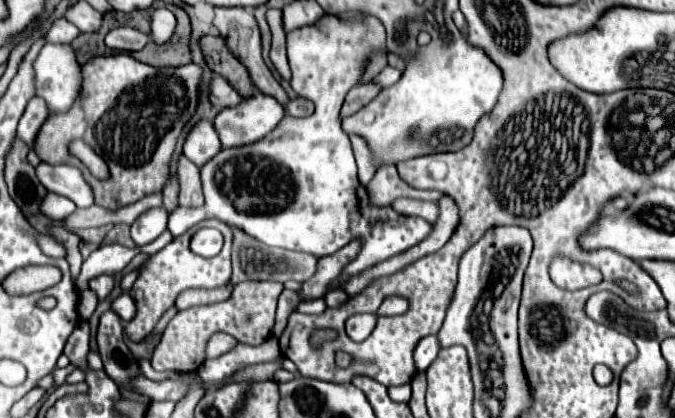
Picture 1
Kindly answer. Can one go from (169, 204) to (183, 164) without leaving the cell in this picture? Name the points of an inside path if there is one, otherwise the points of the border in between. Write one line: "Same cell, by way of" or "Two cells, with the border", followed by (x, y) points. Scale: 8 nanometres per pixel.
Two cells, with the border (175, 176), (177, 178), (177, 183), (179, 186), (179, 190), (177, 193), (177, 207)

